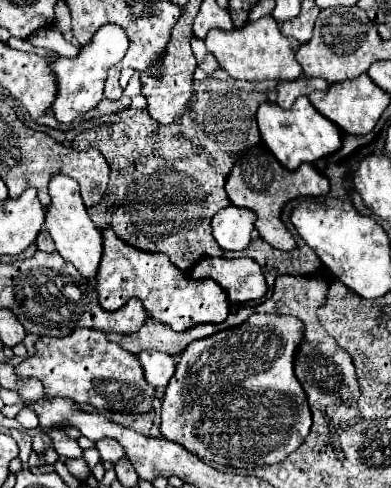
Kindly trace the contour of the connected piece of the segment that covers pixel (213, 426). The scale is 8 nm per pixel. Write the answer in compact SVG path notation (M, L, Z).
M254 313L242 325L194 341L180 355L180 363L176 365L174 377L162 397L162 435L180 443L202 461L242 471L274 465L286 459L302 445L312 425L306 393L294 375L294 361L302 337L304 327L296 317Z

